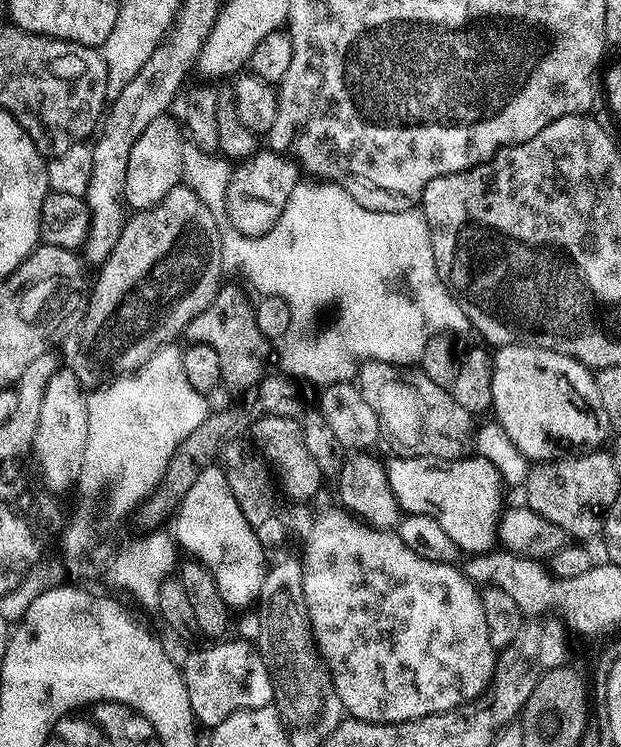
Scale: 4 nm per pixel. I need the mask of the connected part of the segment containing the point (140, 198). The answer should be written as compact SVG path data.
M170 114L159 116L146 126L131 150L126 166L126 186L123 197L131 209L143 210L152 207L164 198L169 190L179 185L181 181L179 178L180 176L182 178L184 174L181 162L183 140L182 126Z

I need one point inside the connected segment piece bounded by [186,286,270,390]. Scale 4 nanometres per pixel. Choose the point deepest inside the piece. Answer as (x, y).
(228, 325)

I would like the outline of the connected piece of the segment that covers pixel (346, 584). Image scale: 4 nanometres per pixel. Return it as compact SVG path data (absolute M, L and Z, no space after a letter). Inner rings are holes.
M335 506L324 512L308 528L308 537L304 540L304 557L299 557L302 572L302 594L308 621L312 627L312 639L316 641L316 650L332 675L334 690L342 702L345 713L351 719L365 720L375 724L393 724L417 720L423 716L437 716L440 712L448 712L481 696L492 681L495 672L497 649L490 644L490 630L487 629L486 617L483 614L481 589L464 575L456 564L430 562L430 558L422 558L422 554L414 554L406 542L397 536L395 531L387 528L369 526L364 520L357 518L343 507Z

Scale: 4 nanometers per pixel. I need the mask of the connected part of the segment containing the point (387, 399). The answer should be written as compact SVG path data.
M366 360L358 368L358 387L362 398L378 414L381 433L392 439L404 456L433 456L443 460L462 460L474 452L473 413L454 402L449 389L430 382L427 371L420 370L416 384L411 384L395 364Z

